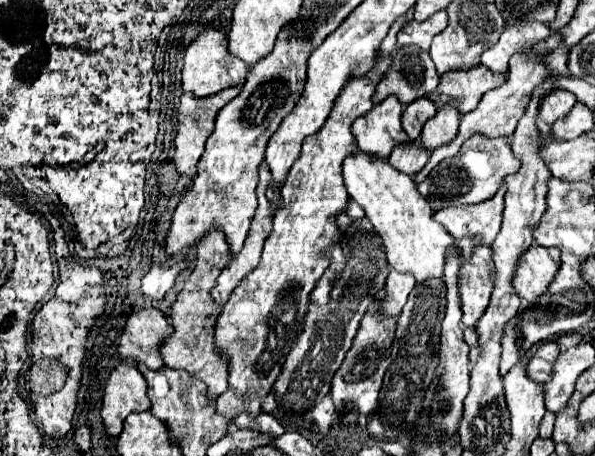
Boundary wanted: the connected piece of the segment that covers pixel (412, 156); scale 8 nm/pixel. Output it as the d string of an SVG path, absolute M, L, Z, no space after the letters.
M421 139L397 143L389 155L391 165L399 167L399 171L405 171L407 175L415 175L415 171L419 171L427 163L427 159L429 151L421 145Z

